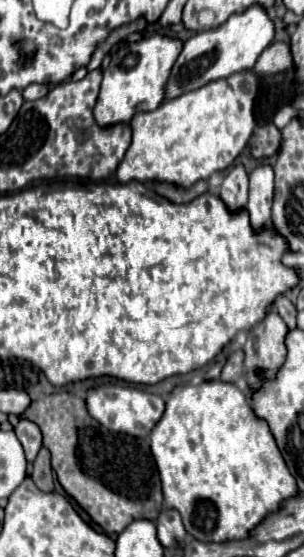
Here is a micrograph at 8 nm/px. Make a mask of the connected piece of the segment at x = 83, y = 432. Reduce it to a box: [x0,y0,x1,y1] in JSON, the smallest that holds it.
[20,393,164,533]

